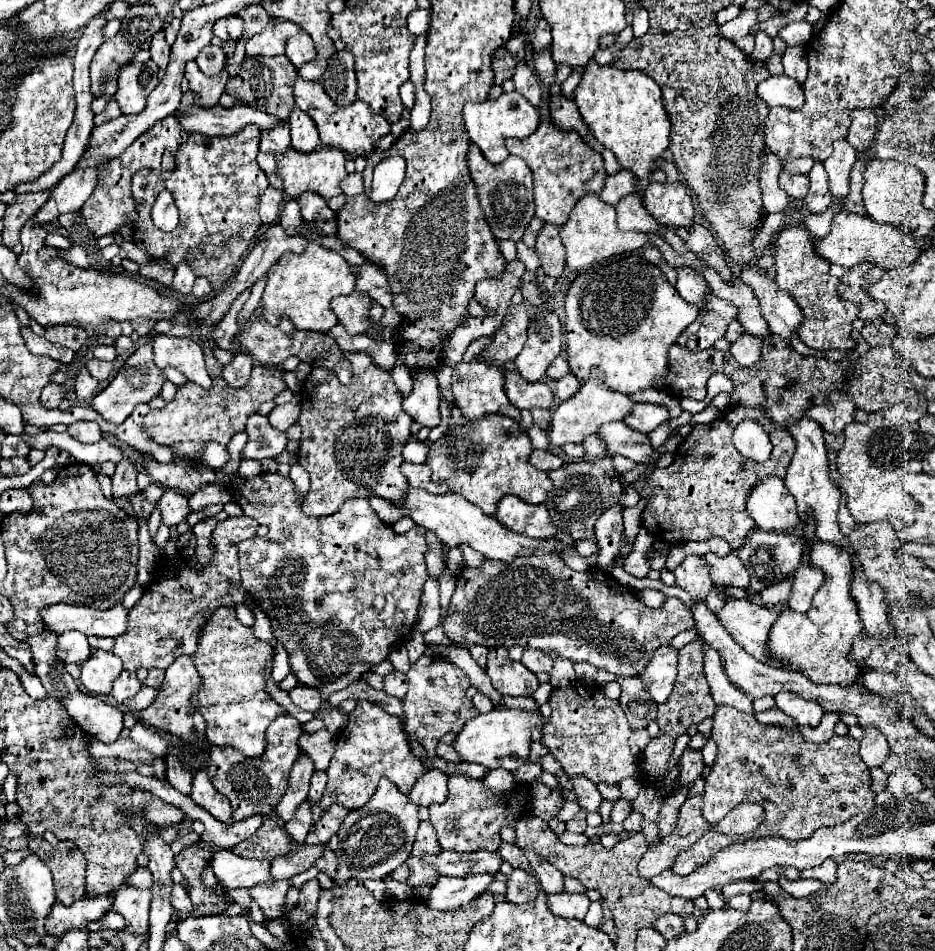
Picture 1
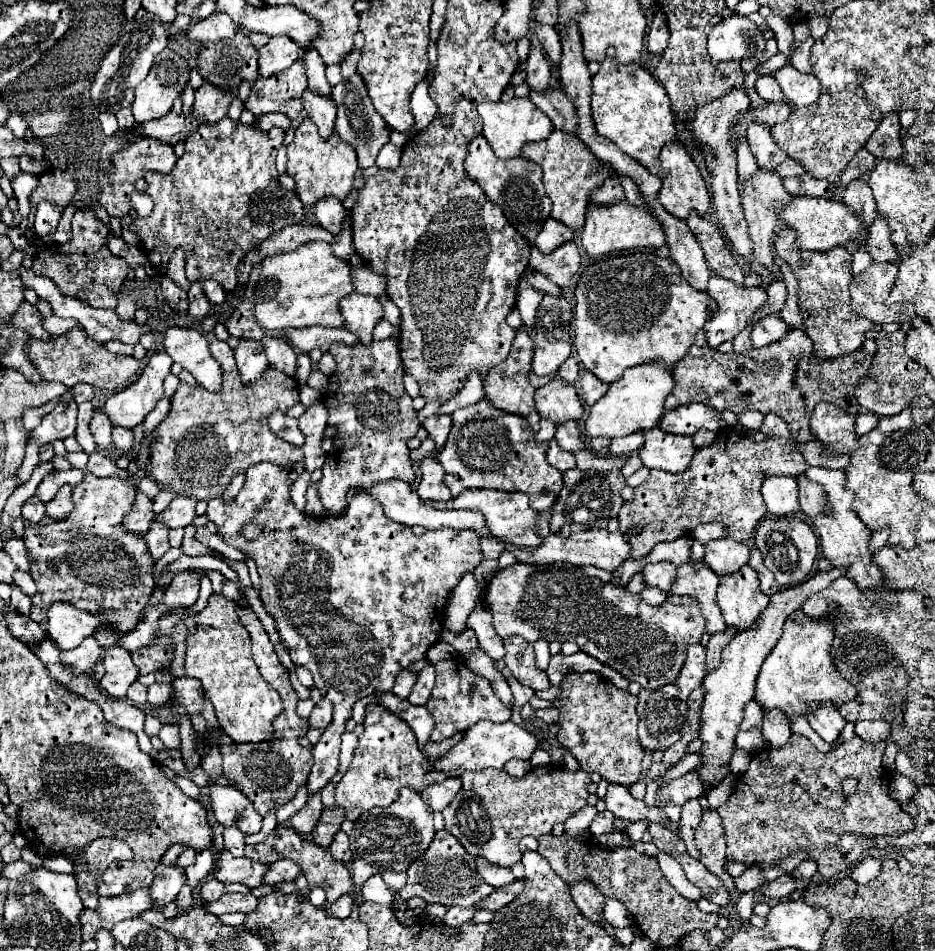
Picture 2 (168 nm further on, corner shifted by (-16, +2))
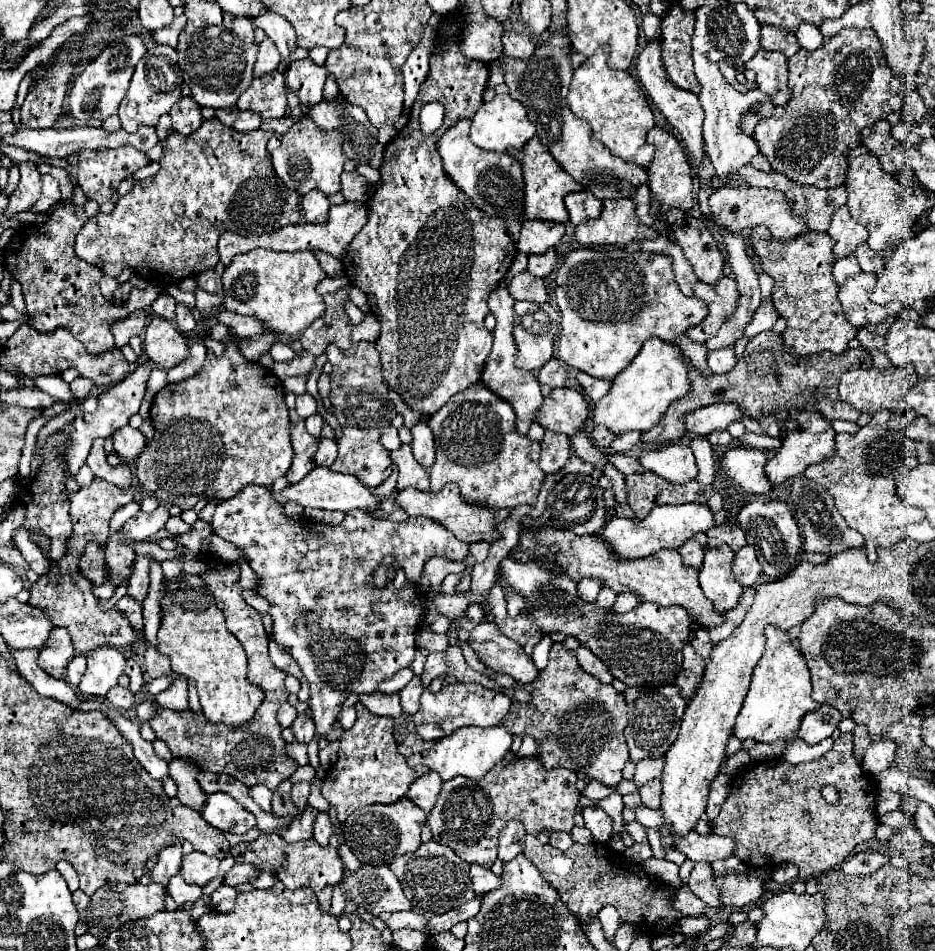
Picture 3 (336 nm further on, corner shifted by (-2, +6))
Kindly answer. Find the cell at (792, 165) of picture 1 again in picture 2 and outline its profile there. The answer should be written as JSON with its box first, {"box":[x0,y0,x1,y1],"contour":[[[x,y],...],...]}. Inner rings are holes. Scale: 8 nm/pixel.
{"box":[778,159,804,177],"contour":[[[786,159],[780,167],[778,167],[778,173],[782,175],[782,177],[792,177],[792,175],[802,175],[804,173],[804,167],[798,163],[798,161],[794,161],[794,159]]]}

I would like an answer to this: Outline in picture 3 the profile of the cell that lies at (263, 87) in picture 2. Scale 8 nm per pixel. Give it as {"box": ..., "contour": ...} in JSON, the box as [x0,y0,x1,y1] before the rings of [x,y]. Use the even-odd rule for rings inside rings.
{"box":[238,71,286,121],"contour":[[[274,71],[266,77],[258,77],[250,83],[250,89],[238,99],[240,111],[254,111],[262,121],[272,117],[284,117],[286,95],[284,95],[284,75]]]}

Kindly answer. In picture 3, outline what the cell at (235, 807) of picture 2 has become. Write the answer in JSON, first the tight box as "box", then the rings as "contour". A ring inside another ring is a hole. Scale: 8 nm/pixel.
{"box":[202,793,256,835],"contour":[[[226,793],[208,795],[202,817],[212,827],[216,827],[224,833],[230,831],[230,833],[242,835],[242,833],[250,831],[256,825],[256,817]]]}

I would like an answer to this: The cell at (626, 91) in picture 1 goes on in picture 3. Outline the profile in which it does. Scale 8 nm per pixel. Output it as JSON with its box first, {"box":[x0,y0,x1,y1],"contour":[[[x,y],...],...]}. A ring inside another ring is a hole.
{"box":[568,49,654,161],"contour":[[[596,49],[578,69],[574,69],[568,93],[570,111],[586,119],[592,127],[592,137],[602,141],[604,147],[624,161],[632,161],[634,153],[646,143],[646,133],[654,127],[654,115],[648,107],[642,87],[628,71],[616,71],[608,67],[608,53]]]}

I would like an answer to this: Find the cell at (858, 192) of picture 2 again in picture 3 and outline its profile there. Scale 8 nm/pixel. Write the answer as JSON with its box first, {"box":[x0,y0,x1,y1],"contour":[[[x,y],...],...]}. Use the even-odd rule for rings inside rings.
{"box":[828,207,868,259],"contour":[[[840,207],[834,217],[832,217],[832,223],[830,223],[830,229],[828,229],[828,235],[834,239],[834,257],[840,259],[840,257],[846,257],[846,255],[852,255],[860,245],[866,243],[868,239],[868,231],[864,225],[860,225],[858,221],[854,221],[844,207]]]}

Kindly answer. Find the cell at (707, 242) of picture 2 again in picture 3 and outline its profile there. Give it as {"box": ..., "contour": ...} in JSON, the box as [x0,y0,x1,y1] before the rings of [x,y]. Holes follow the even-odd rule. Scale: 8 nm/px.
{"box":[666,209,724,283],"contour":[[[670,209],[666,221],[668,225],[678,225],[674,227],[673,239],[692,265],[696,277],[702,283],[716,283],[722,277],[724,255],[706,225],[680,209]]]}

